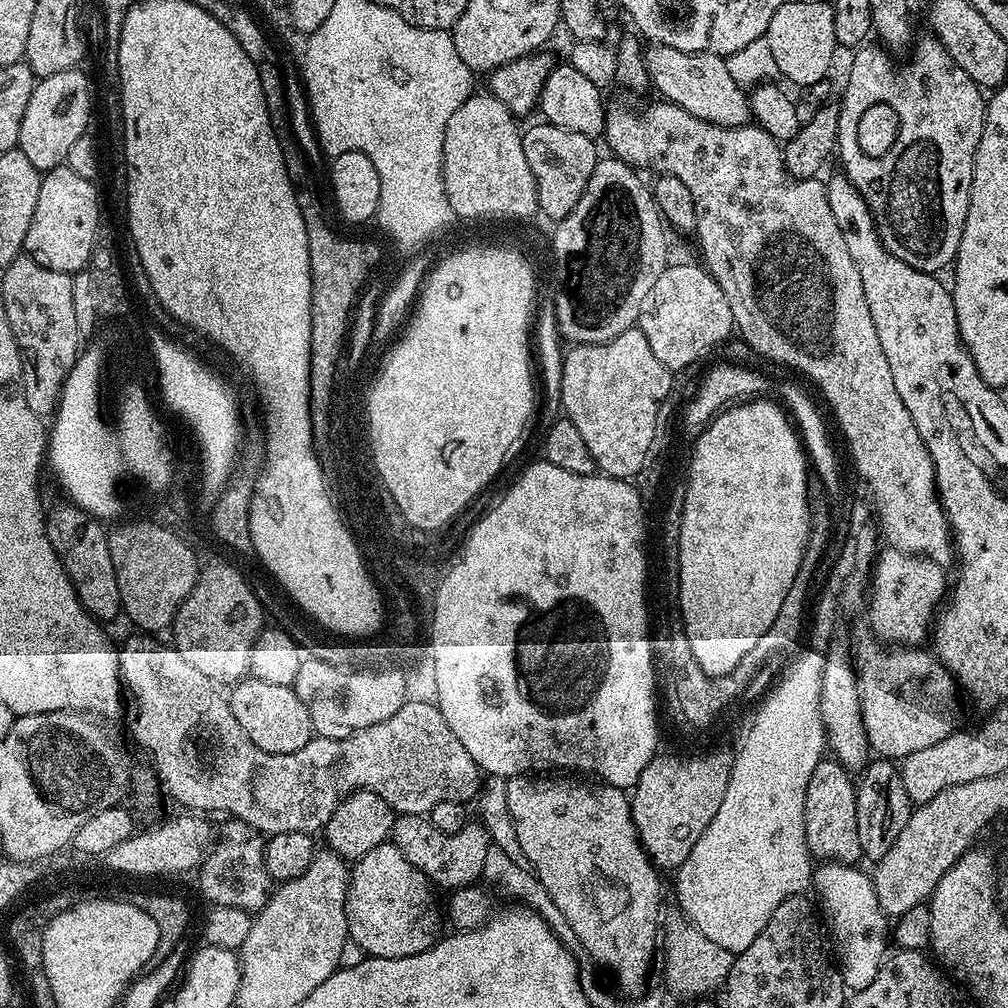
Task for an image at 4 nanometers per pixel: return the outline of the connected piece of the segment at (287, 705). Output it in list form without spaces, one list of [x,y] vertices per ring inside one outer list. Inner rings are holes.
[[[245,678],[231,689],[228,705],[234,710],[234,718],[238,718],[238,726],[246,730],[246,738],[250,738],[258,750],[294,754],[294,750],[302,750],[314,735],[310,714],[306,706],[302,706],[302,698],[298,698],[295,687],[274,686],[274,682]]]

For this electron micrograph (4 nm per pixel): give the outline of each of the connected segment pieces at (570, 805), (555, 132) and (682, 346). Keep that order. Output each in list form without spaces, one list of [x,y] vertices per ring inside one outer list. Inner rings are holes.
[[[513,776],[507,781],[508,813],[518,830],[518,843],[526,854],[528,868],[541,880],[554,905],[576,935],[575,943],[588,951],[596,964],[612,975],[615,991],[624,998],[645,995],[652,951],[658,948],[656,923],[660,920],[661,873],[640,845],[632,821],[630,796],[623,788],[603,782],[567,784],[564,778]]]
[[[547,122],[539,123],[522,132],[524,158],[535,178],[539,213],[551,222],[559,222],[578,204],[590,174],[600,159],[600,153],[591,137],[562,130]]]
[[[669,263],[658,274],[658,282],[642,301],[638,327],[646,334],[654,358],[670,370],[677,370],[696,361],[703,361],[708,351],[715,349],[733,335],[734,325],[730,302],[714,282],[707,268],[696,264]]]

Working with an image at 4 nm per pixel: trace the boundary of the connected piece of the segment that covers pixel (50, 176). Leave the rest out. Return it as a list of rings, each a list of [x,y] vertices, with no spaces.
[[[67,166],[43,173],[34,218],[30,218],[30,230],[26,230],[26,255],[50,270],[69,274],[83,271],[92,257],[92,249],[98,243],[96,235],[100,232],[100,196],[96,186]]]

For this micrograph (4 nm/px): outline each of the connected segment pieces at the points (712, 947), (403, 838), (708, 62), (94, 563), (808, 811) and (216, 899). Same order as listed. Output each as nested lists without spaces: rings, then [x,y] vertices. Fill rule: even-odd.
[[[687,919],[672,920],[668,924],[668,933],[662,936],[662,952],[664,948],[664,984],[676,996],[691,1001],[693,998],[712,994],[715,988],[723,989],[730,974],[734,954],[730,950],[722,950],[718,942],[710,942],[706,934],[702,934]]]
[[[400,814],[392,827],[390,840],[406,856],[406,861],[417,867],[437,889],[455,890],[475,885],[490,864],[488,831],[479,822],[465,824],[458,834],[442,834],[431,819]]]
[[[661,44],[649,47],[644,54],[649,85],[661,92],[663,99],[677,104],[682,110],[694,114],[711,124],[740,128],[749,123],[749,93],[734,82],[730,70],[726,70],[725,57],[713,52],[683,52]]]
[[[63,502],[49,507],[46,512],[48,537],[70,578],[77,598],[84,604],[91,616],[101,622],[109,622],[121,615],[118,578],[114,574],[114,562],[110,558],[108,532],[103,523],[89,517],[75,502]]]
[[[834,758],[820,760],[818,766],[814,766],[814,774],[810,774],[804,803],[804,829],[808,851],[817,861],[855,865],[861,859],[856,817],[857,785],[848,776],[851,776],[849,771]]]
[[[235,818],[225,819],[224,829],[219,829],[212,851],[200,864],[200,892],[212,906],[234,906],[253,914],[264,907],[274,888],[274,881],[266,870],[264,857],[265,837],[246,822]]]

